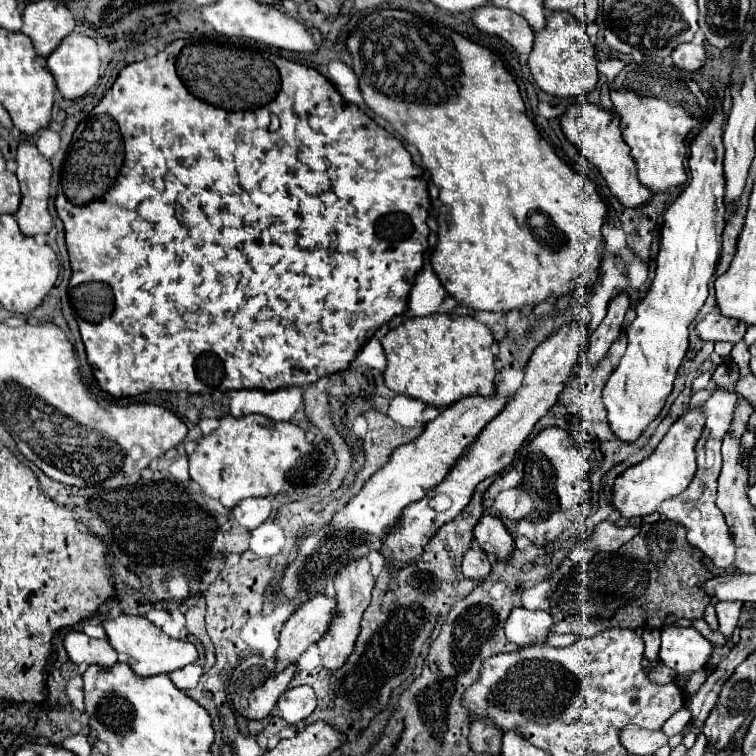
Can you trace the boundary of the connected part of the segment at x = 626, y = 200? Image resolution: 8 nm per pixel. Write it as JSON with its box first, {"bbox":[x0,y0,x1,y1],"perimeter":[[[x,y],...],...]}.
{"bbox":[560,103,652,207],"perimeter":[[[579,103],[568,107],[568,111],[560,117],[560,125],[566,139],[574,143],[580,149],[580,153],[600,171],[608,189],[612,191],[614,197],[618,197],[622,205],[642,207],[652,199],[652,193],[648,191],[648,187],[642,187],[642,183],[638,183],[634,161],[630,159],[630,149],[622,139],[620,119],[616,113],[602,109],[598,104]]]}

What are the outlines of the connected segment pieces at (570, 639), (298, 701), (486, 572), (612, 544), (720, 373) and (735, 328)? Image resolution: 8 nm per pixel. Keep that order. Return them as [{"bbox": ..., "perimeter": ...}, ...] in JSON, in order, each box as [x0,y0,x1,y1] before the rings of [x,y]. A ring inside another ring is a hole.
[{"bbox":[546,633,578,647],"perimeter":[[[552,633],[552,635],[546,639],[546,643],[552,645],[552,647],[568,647],[568,645],[572,645],[572,643],[576,643],[576,641],[578,641],[576,635],[558,635],[558,633]]]},{"bbox":[276,685,316,725],"perimeter":[[[310,685],[284,691],[276,703],[276,713],[290,725],[304,721],[314,709],[316,709],[316,693]]]},{"bbox":[462,545,492,583],"perimeter":[[[474,545],[462,559],[464,577],[482,583],[482,581],[486,581],[490,577],[490,571],[492,571],[490,559],[486,557],[486,553],[478,545]]]},{"bbox":[586,521,640,551],"perimeter":[[[604,521],[596,527],[592,539],[586,543],[586,547],[590,549],[596,549],[596,551],[610,551],[610,549],[618,549],[622,547],[622,543],[628,543],[636,531],[640,527],[632,527],[632,525],[626,525],[626,527],[618,527],[614,521]]]},{"bbox":[712,363,740,389],"perimeter":[[[722,363],[716,371],[714,371],[714,377],[712,377],[712,385],[718,385],[722,389],[734,389],[734,383],[738,381],[740,373],[738,373],[738,367],[736,363]]]},{"bbox":[696,311,746,343],"perimeter":[[[712,311],[710,315],[706,315],[698,325],[696,325],[696,333],[700,339],[704,341],[730,341],[730,343],[738,343],[744,333],[746,333],[746,323],[742,323],[740,319],[734,317],[726,317],[720,311]]]}]

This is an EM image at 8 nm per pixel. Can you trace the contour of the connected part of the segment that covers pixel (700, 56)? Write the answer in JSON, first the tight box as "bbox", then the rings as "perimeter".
{"bbox":[672,43,708,71],"perimeter":[[[682,43],[680,47],[676,47],[676,51],[672,53],[672,59],[674,59],[674,65],[684,71],[698,71],[708,63],[704,47],[698,47],[694,43]]]}

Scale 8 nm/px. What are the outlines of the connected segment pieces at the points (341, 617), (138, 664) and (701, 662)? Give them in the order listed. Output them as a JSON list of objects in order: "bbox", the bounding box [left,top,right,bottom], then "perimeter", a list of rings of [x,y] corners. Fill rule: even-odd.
[{"bbox":[318,557,374,671],"perimeter":[[[360,557],[360,559],[354,559],[348,565],[344,565],[334,579],[334,587],[336,587],[336,597],[338,597],[338,611],[336,611],[334,623],[330,625],[330,631],[322,637],[322,641],[318,641],[322,667],[328,671],[340,669],[346,663],[346,659],[350,657],[350,651],[354,649],[356,637],[360,633],[362,613],[366,611],[366,607],[370,603],[370,593],[374,587],[374,577],[370,573],[370,561],[366,557]]]},{"bbox":[104,615,198,677],"perimeter":[[[120,615],[116,619],[106,619],[104,629],[108,633],[110,645],[118,651],[118,655],[126,655],[128,665],[144,677],[158,675],[158,673],[172,673],[176,669],[182,669],[190,663],[196,663],[198,651],[192,643],[182,641],[182,639],[172,639],[164,635],[154,623],[150,623],[146,617],[130,617],[130,615]]]},{"bbox":[660,627,712,675],"perimeter":[[[664,627],[660,659],[678,675],[690,675],[706,669],[712,659],[712,643],[694,627]]]}]

